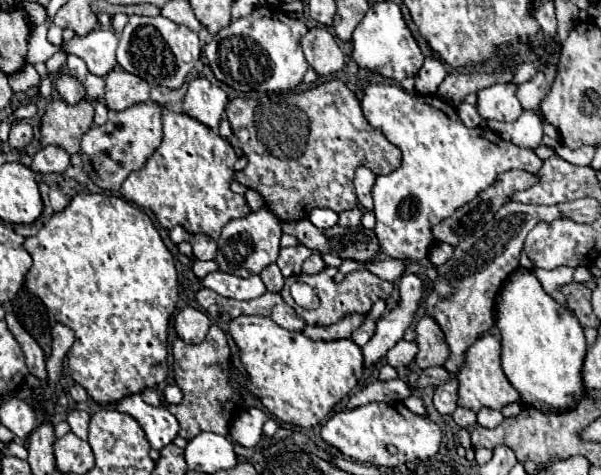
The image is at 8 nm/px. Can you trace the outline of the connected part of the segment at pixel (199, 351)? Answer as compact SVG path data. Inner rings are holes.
M211 326L201 344L185 344L181 338L173 342L173 370L175 382L183 392L181 404L171 404L169 412L179 422L179 436L191 440L199 432L227 434L229 422L239 414L241 396L231 384L231 348L225 332Z

